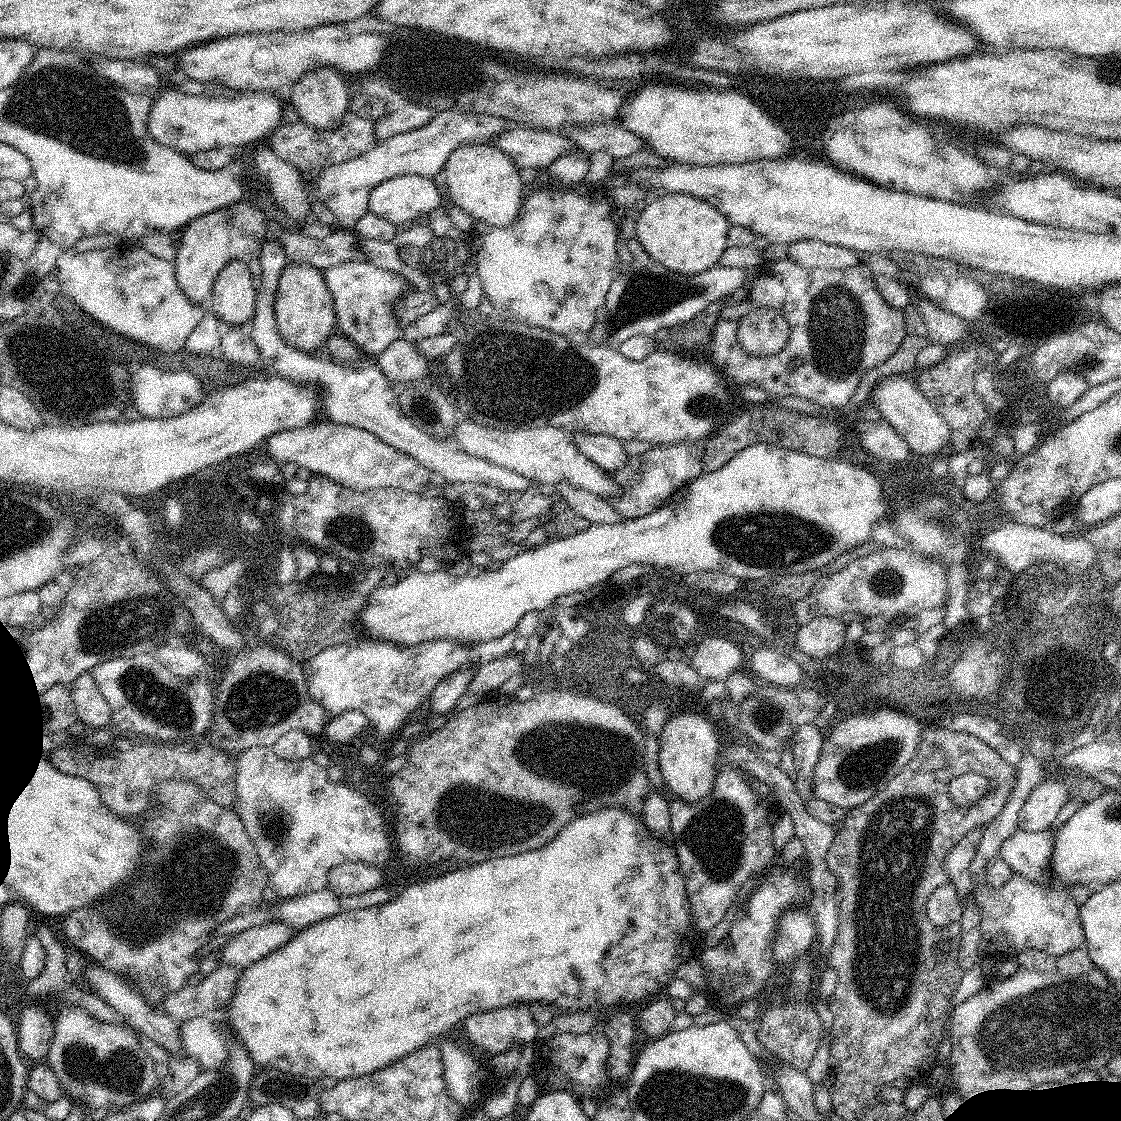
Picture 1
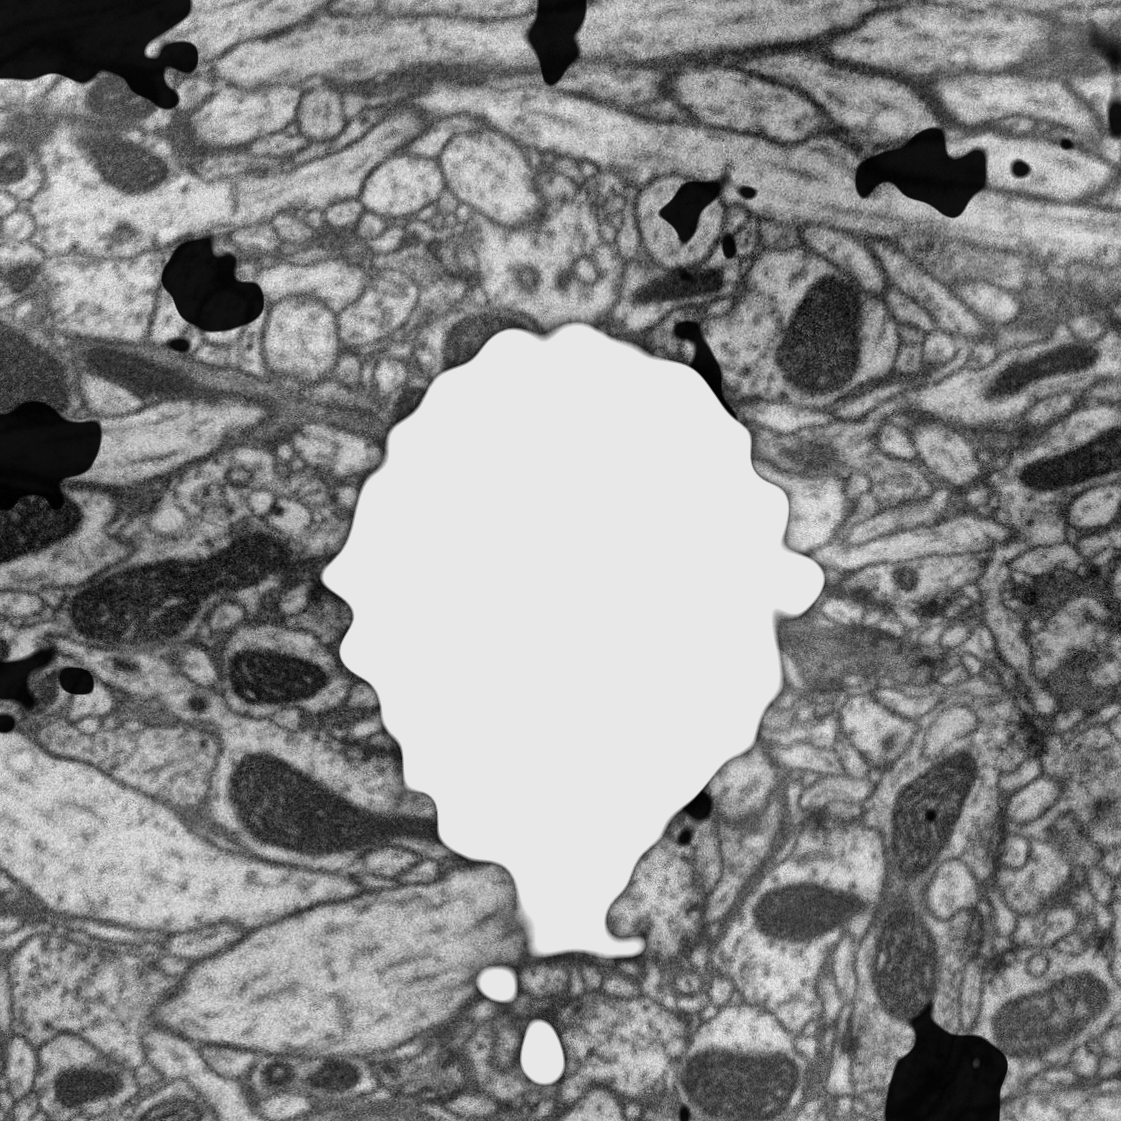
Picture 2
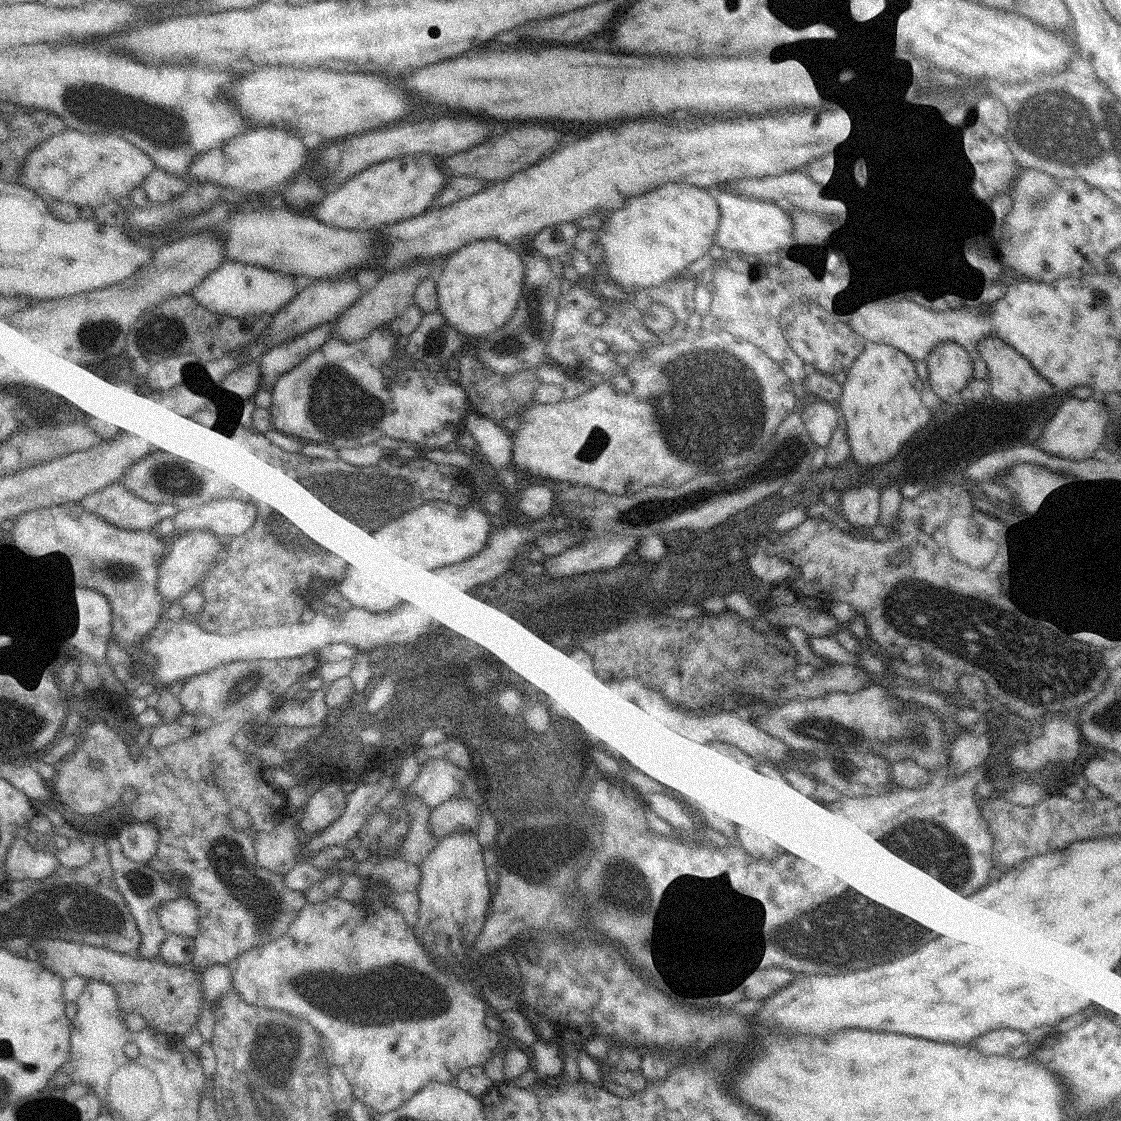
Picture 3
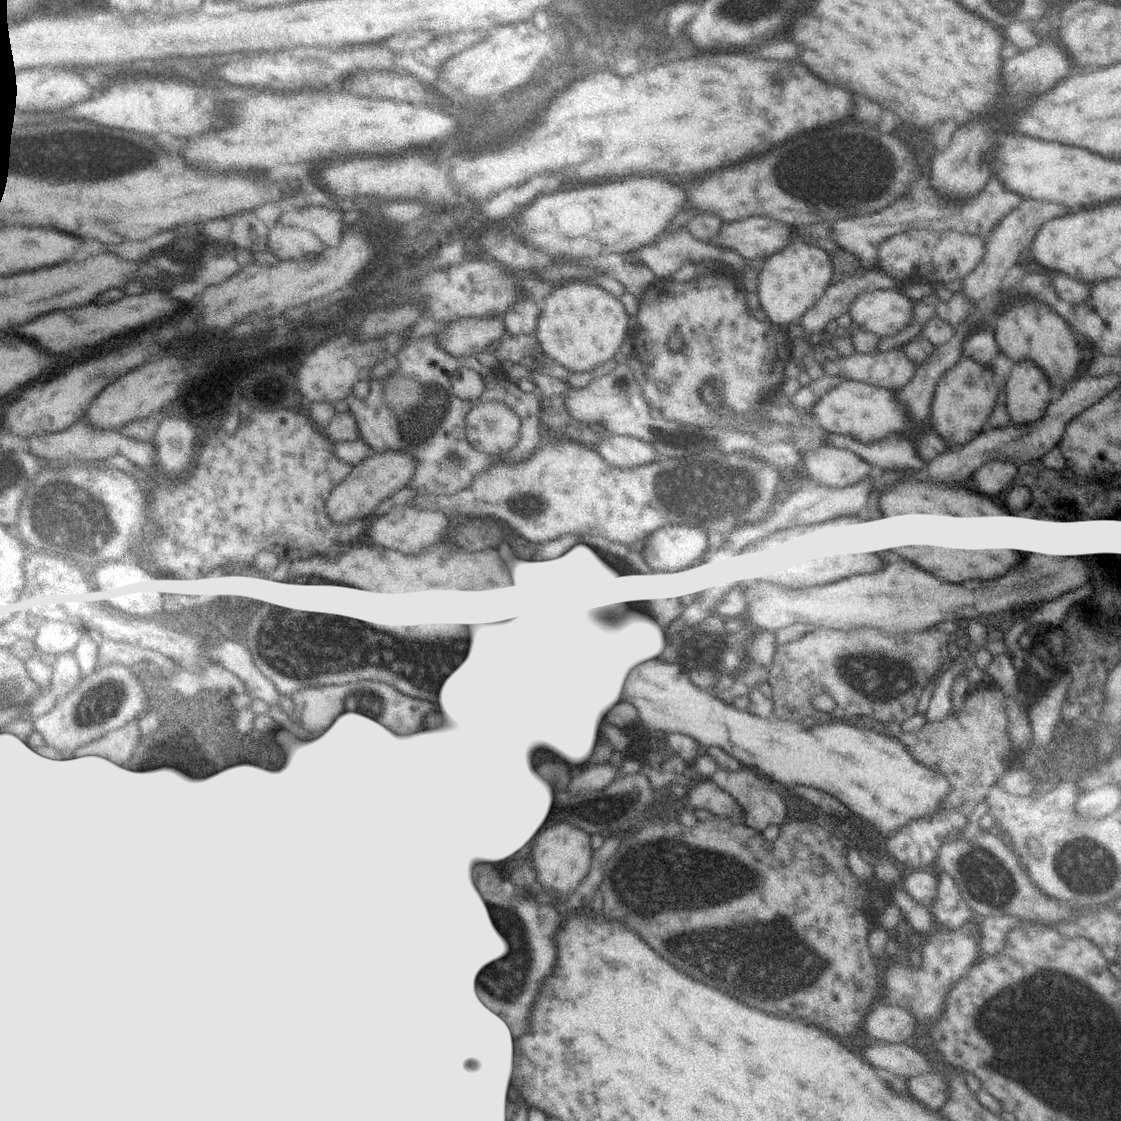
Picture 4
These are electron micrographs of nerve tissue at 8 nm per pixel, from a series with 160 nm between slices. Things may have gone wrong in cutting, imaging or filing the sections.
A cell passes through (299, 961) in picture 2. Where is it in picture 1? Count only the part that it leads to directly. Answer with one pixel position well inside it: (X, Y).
(598, 918)

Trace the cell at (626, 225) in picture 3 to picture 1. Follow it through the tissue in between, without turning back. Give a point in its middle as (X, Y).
(481, 180)

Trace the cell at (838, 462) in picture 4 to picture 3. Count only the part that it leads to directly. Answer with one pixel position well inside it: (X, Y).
(820, 420)

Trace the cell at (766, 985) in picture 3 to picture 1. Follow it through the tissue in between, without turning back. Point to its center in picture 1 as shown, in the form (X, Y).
(352, 878)

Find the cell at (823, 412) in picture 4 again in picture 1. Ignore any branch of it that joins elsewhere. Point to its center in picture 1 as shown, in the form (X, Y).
(364, 294)

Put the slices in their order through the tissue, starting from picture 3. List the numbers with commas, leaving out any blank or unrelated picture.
3, 2, 1, 4

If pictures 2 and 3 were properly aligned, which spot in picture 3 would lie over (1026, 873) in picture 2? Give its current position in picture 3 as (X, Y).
(162, 969)

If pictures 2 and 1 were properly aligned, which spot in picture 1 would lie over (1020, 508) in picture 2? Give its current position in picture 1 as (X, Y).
(1013, 510)

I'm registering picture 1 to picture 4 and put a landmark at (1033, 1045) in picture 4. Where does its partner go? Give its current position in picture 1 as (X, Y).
(200, 884)

